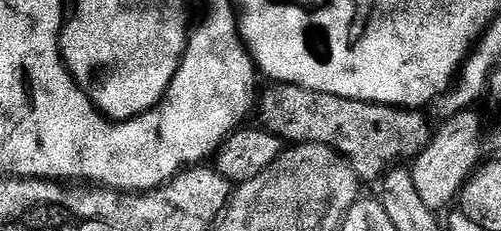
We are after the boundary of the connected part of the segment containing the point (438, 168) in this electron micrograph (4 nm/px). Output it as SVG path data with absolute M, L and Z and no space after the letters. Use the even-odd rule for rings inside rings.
M473 110L461 111L458 114L450 115L445 124L434 133L430 139L428 148L422 152L419 157L412 161L412 179L415 188L419 191L419 198L423 200L423 204L434 212L441 212L441 209L447 207L452 201L458 199L460 191L465 184L466 179L480 165L483 154L483 124L480 118Z

